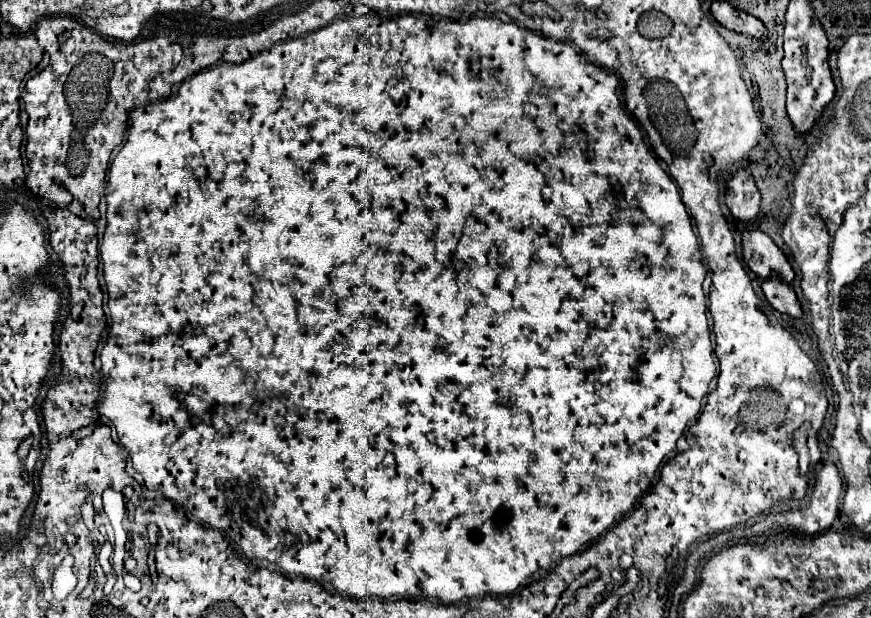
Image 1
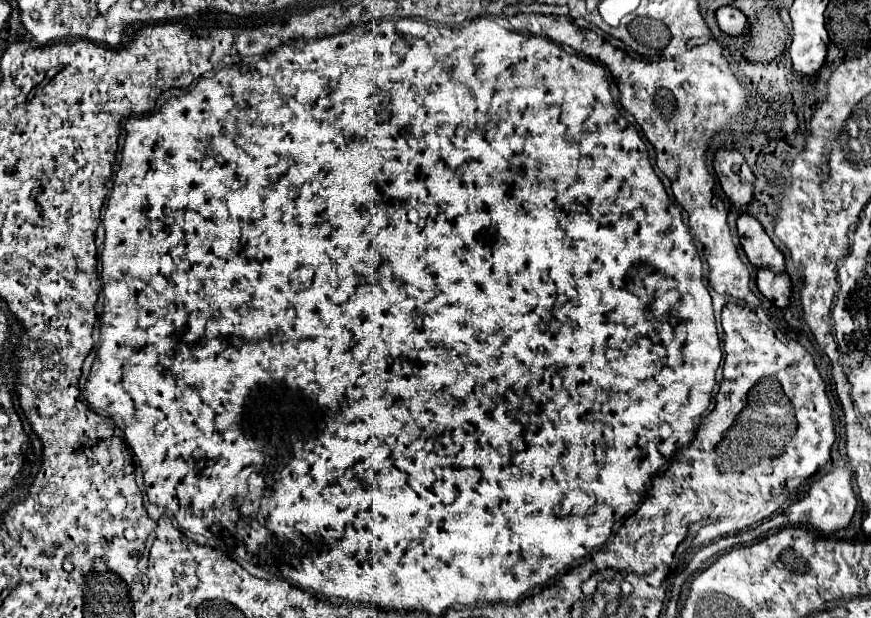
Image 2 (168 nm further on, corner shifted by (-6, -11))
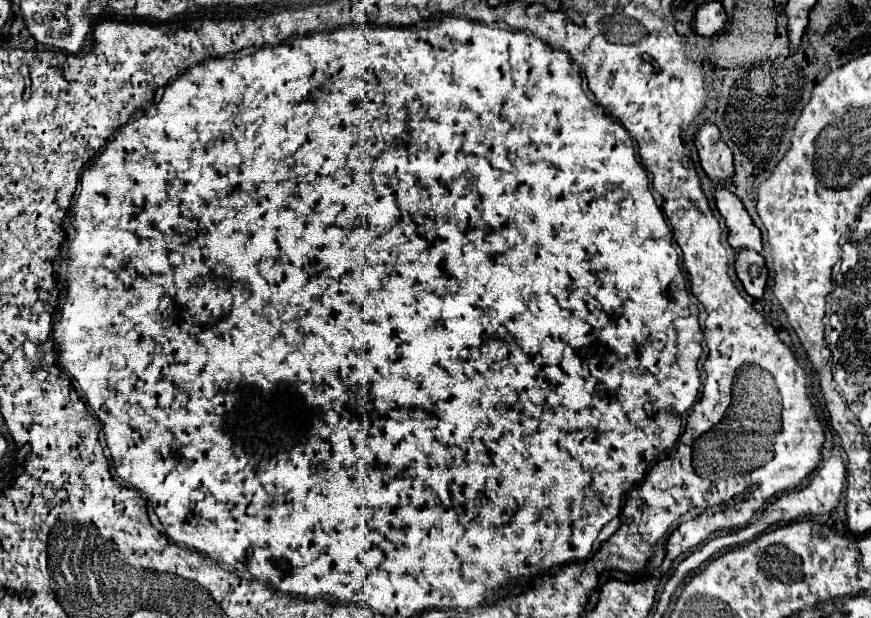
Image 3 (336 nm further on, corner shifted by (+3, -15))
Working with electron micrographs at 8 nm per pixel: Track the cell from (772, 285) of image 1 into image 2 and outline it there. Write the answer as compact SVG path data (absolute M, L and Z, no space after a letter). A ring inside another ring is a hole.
M758 267L756 285L764 297L768 297L776 307L784 309L790 303L790 277L786 273L774 273L768 267Z

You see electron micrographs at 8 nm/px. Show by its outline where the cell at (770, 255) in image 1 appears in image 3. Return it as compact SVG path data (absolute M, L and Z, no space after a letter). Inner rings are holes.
M725 187L715 189L715 203L717 203L721 217L725 219L725 225L729 227L729 245L735 251L753 249L757 253L763 253L761 233L753 225L743 203Z

